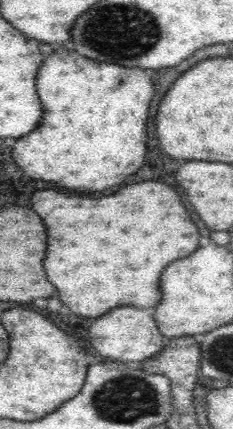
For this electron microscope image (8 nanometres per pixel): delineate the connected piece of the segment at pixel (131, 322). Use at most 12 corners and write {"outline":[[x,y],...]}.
{"outline":[[122,306],[90,324],[92,346],[110,360],[142,362],[166,338],[154,318]]}

